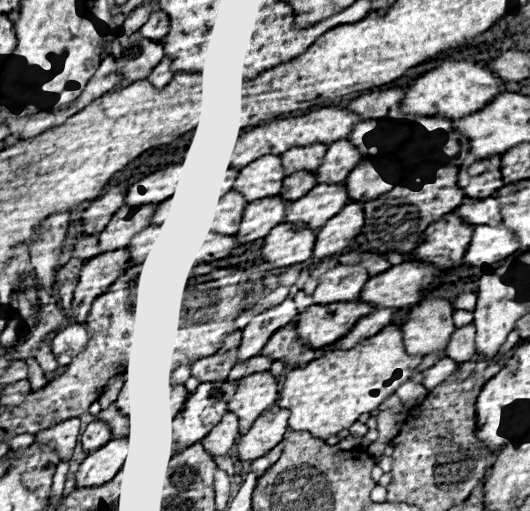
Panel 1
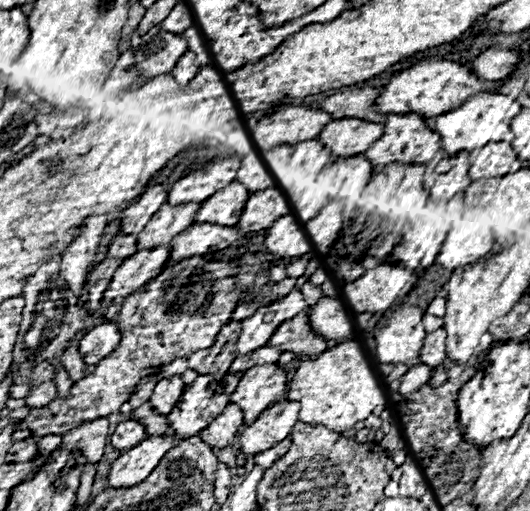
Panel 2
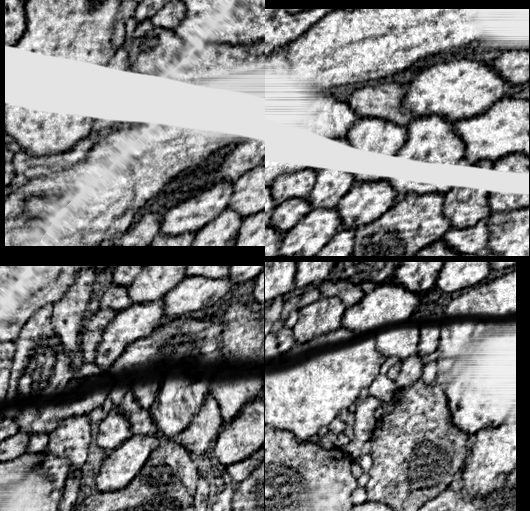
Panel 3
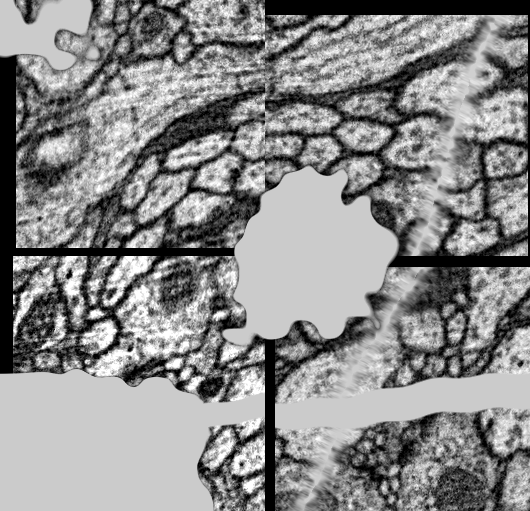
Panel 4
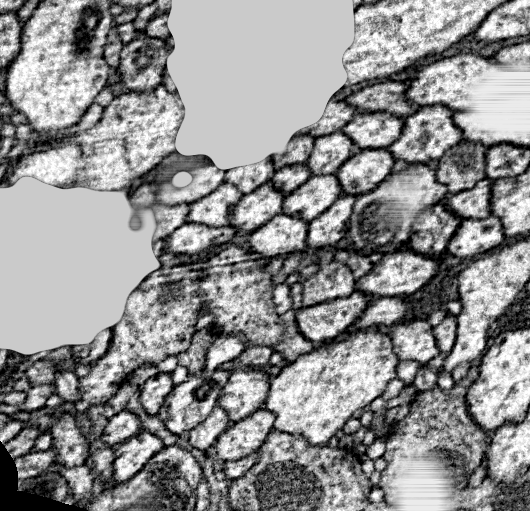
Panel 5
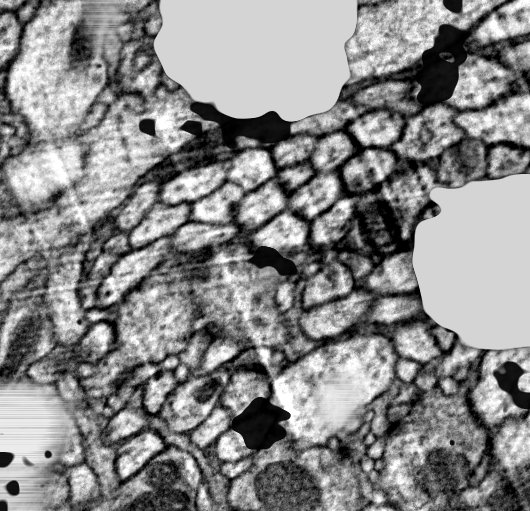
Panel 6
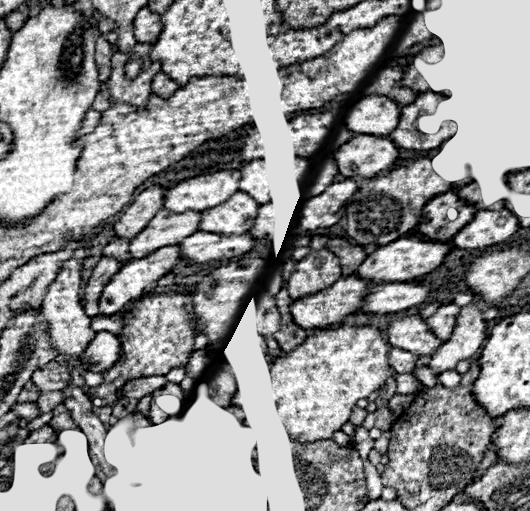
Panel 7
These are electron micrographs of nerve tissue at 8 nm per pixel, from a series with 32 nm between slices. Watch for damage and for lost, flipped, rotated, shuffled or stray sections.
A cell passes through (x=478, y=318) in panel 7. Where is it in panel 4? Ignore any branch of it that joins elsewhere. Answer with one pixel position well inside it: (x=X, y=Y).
(x=498, y=283)

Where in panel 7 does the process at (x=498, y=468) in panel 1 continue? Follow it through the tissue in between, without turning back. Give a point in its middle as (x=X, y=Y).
(x=527, y=433)

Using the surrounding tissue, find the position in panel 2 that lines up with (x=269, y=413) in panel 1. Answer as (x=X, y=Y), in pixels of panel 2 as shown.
(x=277, y=405)

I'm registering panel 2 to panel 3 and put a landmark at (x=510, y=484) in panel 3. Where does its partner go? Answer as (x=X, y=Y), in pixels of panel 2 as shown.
(x=526, y=491)

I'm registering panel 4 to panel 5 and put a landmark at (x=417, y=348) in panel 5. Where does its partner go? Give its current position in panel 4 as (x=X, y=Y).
(x=427, y=338)

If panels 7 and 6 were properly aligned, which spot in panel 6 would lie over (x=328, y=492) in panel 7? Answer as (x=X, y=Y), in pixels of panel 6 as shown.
(x=319, y=498)

